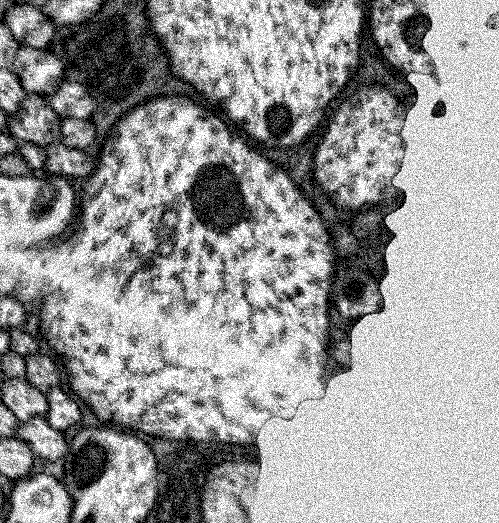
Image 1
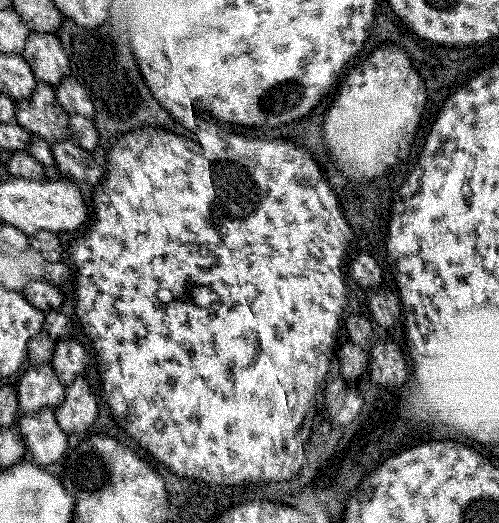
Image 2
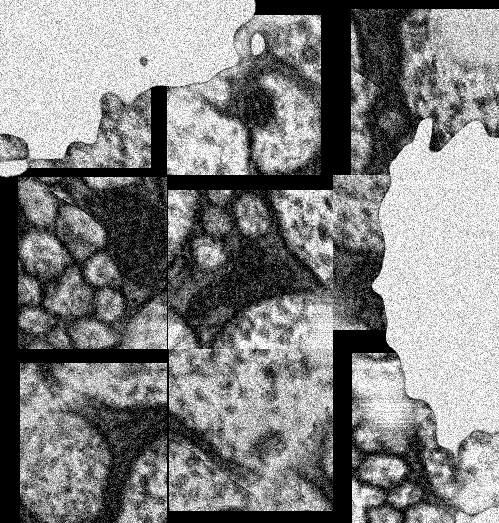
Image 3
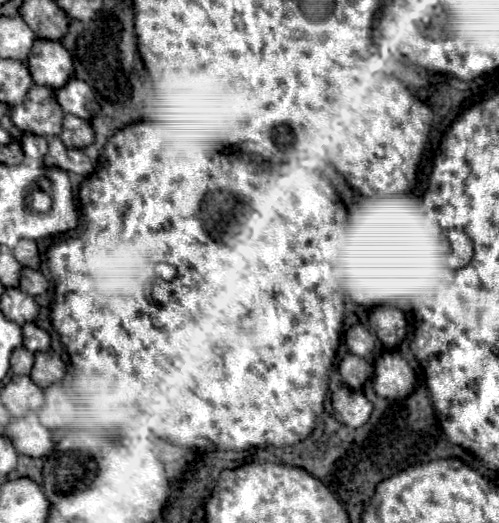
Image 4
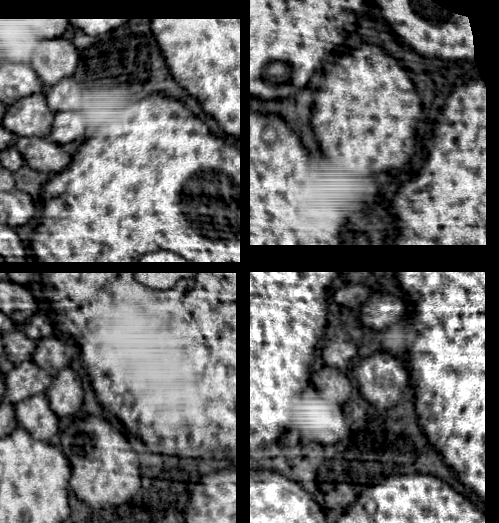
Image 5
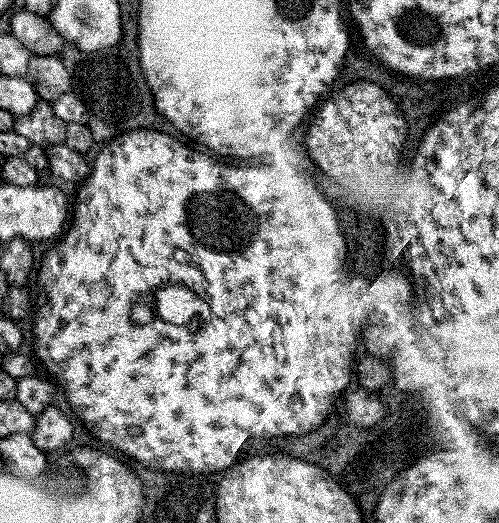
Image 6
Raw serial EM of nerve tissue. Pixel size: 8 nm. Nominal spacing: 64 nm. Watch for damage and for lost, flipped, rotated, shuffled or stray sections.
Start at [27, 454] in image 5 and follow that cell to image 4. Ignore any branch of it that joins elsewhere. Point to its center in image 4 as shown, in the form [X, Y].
[20, 514]

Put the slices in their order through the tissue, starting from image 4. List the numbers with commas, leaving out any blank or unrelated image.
4, 1, 2, 6, 3, 5

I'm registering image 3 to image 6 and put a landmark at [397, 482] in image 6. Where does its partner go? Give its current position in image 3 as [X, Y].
[236, 323]

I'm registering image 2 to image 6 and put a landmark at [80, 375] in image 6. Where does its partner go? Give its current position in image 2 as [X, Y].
[115, 344]

